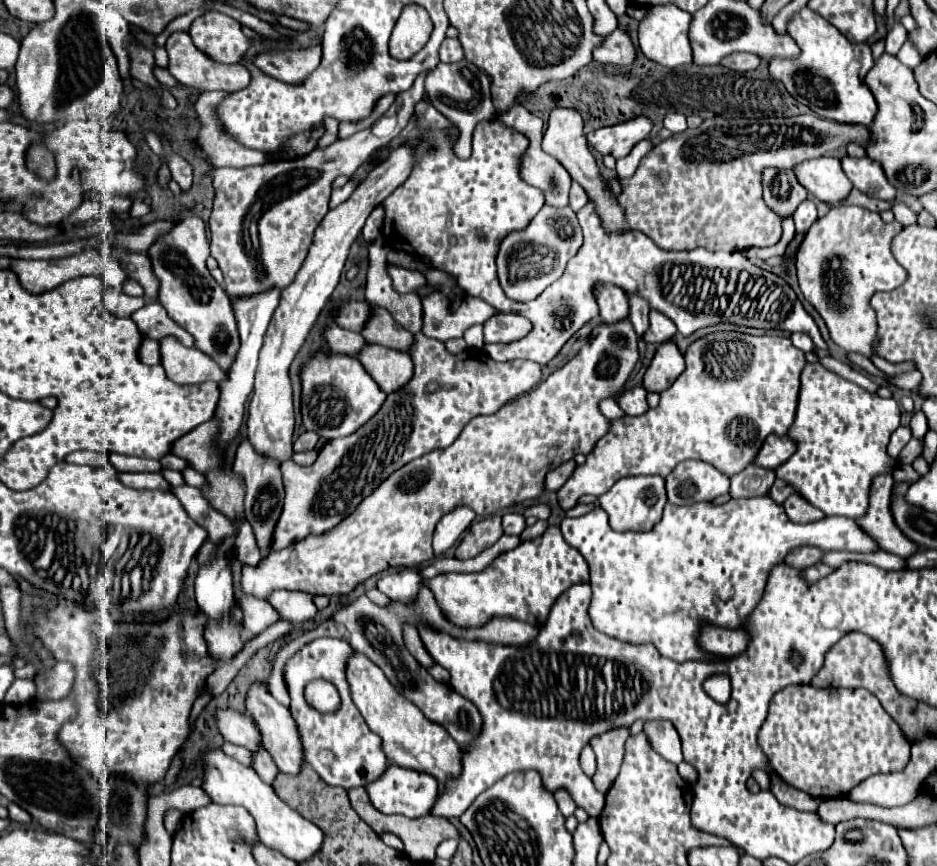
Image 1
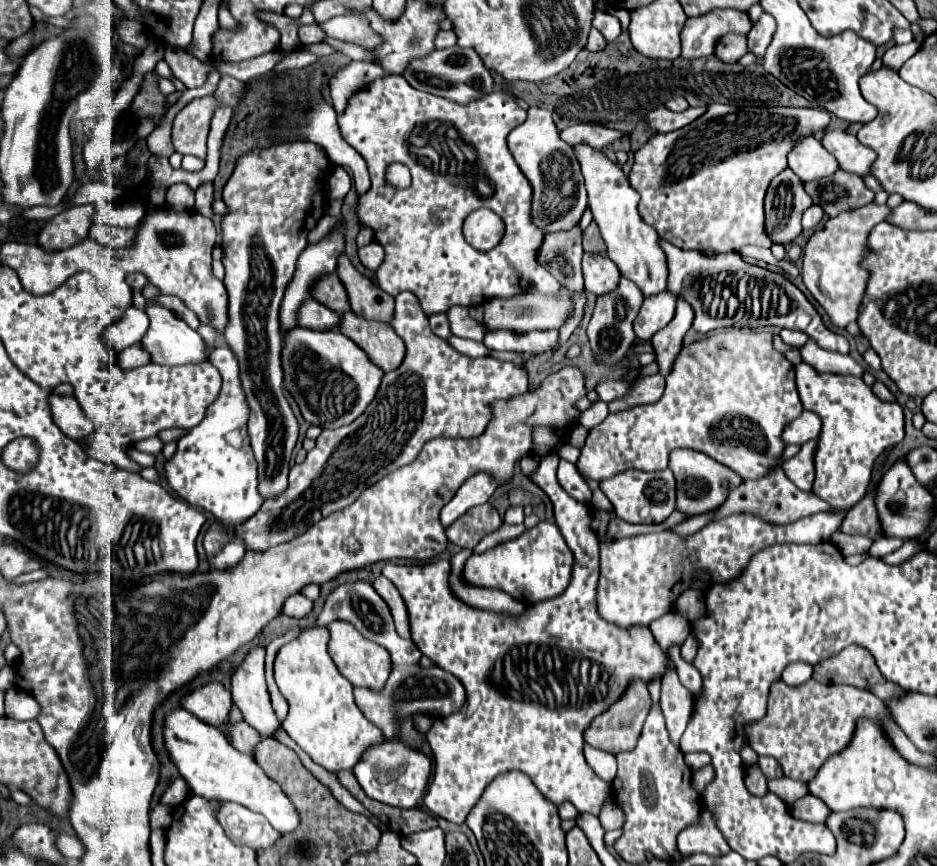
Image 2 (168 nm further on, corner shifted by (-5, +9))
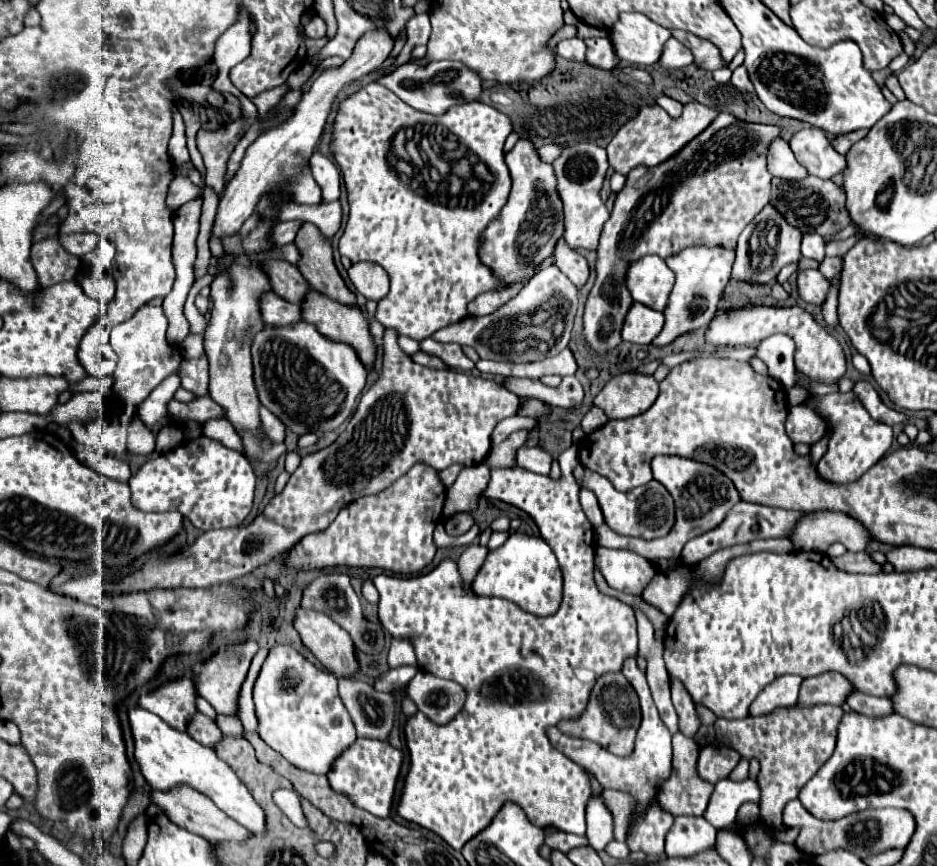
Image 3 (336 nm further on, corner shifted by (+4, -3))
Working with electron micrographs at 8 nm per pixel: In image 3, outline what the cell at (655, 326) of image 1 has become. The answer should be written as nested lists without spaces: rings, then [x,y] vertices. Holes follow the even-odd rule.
[[[633,302],[627,316],[625,316],[621,336],[627,342],[645,346],[645,344],[651,344],[653,338],[661,332],[663,322],[665,322],[663,312],[657,312],[653,308]]]

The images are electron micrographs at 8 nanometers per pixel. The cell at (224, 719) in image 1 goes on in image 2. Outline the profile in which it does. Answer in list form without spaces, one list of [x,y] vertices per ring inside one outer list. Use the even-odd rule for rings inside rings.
[[[210,682],[182,700],[182,706],[210,726],[222,728],[232,710],[232,696],[220,682]]]

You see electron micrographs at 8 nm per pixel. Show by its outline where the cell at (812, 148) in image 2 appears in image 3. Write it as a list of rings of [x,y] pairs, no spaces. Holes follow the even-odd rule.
[[[781,138],[773,140],[773,144],[769,144],[767,168],[773,176],[783,178],[783,180],[801,180],[803,176],[807,176],[807,170],[795,160],[789,144]]]

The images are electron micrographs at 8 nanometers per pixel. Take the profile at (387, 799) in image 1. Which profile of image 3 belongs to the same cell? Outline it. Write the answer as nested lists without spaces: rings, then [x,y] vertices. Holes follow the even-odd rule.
[[[357,738],[341,756],[337,756],[333,768],[325,776],[329,780],[329,786],[335,792],[347,796],[357,808],[363,808],[373,816],[387,818],[391,812],[391,802],[401,762],[403,762],[403,752],[393,748],[389,742]]]

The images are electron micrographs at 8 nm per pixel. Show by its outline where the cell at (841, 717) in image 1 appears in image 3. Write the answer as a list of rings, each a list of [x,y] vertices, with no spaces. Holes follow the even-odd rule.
[[[819,704],[813,708],[779,708],[767,716],[747,716],[745,720],[725,720],[717,718],[715,730],[717,740],[729,744],[743,758],[757,758],[761,770],[757,774],[757,784],[761,788],[761,820],[769,828],[781,826],[783,808],[789,800],[797,798],[799,788],[817,774],[817,770],[831,758],[835,750],[837,724],[843,716],[839,706]]]

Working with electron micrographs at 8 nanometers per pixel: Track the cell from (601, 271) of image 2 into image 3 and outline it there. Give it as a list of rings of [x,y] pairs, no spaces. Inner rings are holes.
[[[563,238],[559,240],[559,244],[555,246],[553,250],[553,264],[577,286],[581,288],[587,278],[589,278],[589,266],[587,266],[587,260],[577,254],[573,248],[569,248]]]

